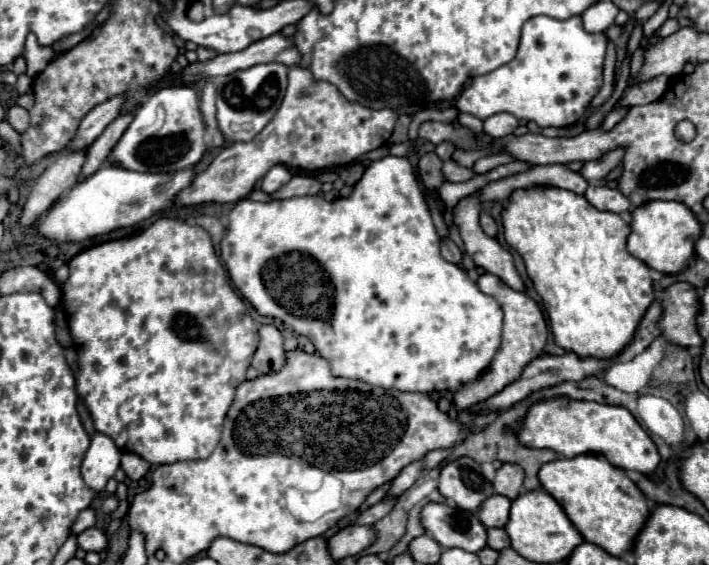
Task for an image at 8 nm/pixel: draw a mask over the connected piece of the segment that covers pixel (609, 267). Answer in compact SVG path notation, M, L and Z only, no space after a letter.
M547 185L515 189L501 221L505 241L523 257L543 299L555 343L579 357L619 355L653 301L649 267L625 249L629 225L617 213L595 209L583 195Z

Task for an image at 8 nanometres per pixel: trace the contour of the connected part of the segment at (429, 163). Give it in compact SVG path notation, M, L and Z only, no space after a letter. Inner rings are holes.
M425 153L419 159L419 175L421 175L425 187L431 191L437 191L439 185L445 181L443 173L441 173L441 165L443 165L443 161L435 153Z

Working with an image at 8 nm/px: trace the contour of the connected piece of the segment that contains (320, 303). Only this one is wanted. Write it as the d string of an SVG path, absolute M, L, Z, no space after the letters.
M387 155L385 159L369 163L363 177L353 187L353 193L345 199L325 201L321 195L313 197L291 197L283 201L267 201L257 203L251 199L239 201L229 213L229 227L220 245L220 259L226 267L233 286L242 298L247 299L259 315L272 317L273 324L284 334L284 327L291 327L295 333L305 335L313 341L317 353L327 359L335 377L349 377L361 379L369 385L379 385L383 389L397 389L397 391L417 391L417 393L433 393L433 391L457 391L465 383L475 381L483 369L491 363L493 355L501 345L501 325L503 325L503 311L499 303L481 293L479 287L469 281L467 273L457 265L445 261L439 253L439 235L433 227L429 207L413 173L413 167L407 157L393 157Z

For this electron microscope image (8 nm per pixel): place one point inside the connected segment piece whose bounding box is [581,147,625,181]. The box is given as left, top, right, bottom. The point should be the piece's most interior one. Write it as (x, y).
(597, 169)

